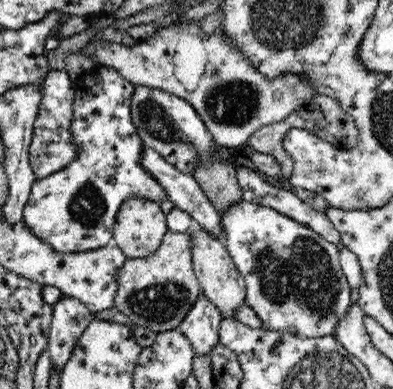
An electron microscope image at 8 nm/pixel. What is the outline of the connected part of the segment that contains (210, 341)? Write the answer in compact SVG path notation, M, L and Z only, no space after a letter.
M202 294L177 328L190 341L195 356L208 356L220 343L220 322L222 315Z

